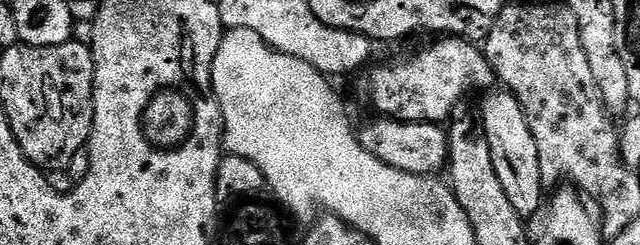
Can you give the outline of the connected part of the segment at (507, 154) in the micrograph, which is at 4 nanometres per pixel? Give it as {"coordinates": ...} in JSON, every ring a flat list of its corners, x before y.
{"coordinates":[[492,91,484,101,484,117,482,124,488,142,490,156,494,158,494,172,498,174,506,196,514,206,514,211,525,219,531,219,545,204,546,186,542,183,542,171,538,167,538,143,534,143,534,135,530,135,530,123,526,123,526,115,514,94,507,91]]}

